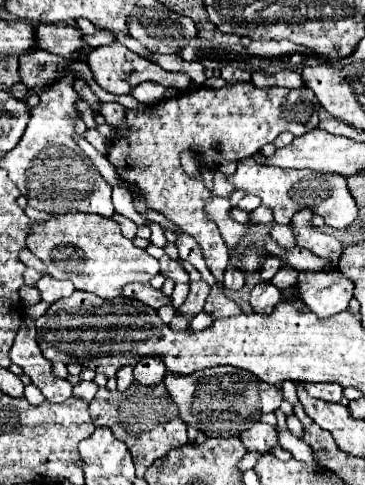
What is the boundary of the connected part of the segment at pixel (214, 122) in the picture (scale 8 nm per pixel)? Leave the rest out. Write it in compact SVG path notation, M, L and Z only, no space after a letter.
M238 82L238 84L226 84L220 90L200 88L200 90L190 92L190 94L180 92L178 96L174 96L170 100L160 100L154 106L128 110L126 112L128 130L118 132L118 140L110 146L110 162L124 182L132 182L140 188L148 208L162 212L182 232L196 238L208 268L212 270L216 282L222 286L222 272L228 266L228 246L224 244L224 240L218 232L218 226L204 214L204 202L210 198L210 192L204 188L200 176L188 178L188 174L180 166L180 152L192 150L192 152L198 154L200 162L214 164L214 166L228 162L228 160L240 162L244 158L254 156L254 152L260 152L264 144L274 142L274 138L280 132L292 132L294 136L302 136L308 130L316 128L318 126L318 114L316 114L318 108L320 108L318 98L306 86L300 86L300 88L278 88L278 86L274 86L274 88L260 90L252 82Z

